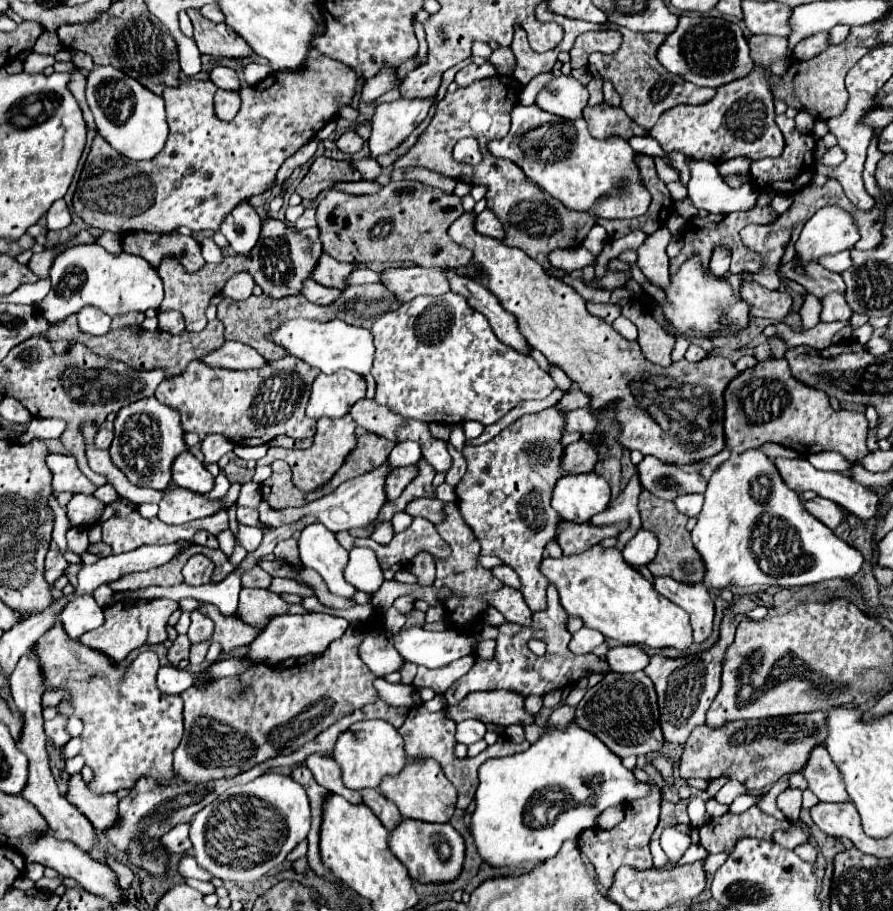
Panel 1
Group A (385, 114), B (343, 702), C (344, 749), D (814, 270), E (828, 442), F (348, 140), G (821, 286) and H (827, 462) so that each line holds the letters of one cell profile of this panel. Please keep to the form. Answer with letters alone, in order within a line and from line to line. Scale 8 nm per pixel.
A
B
C
D G
E
F
H

